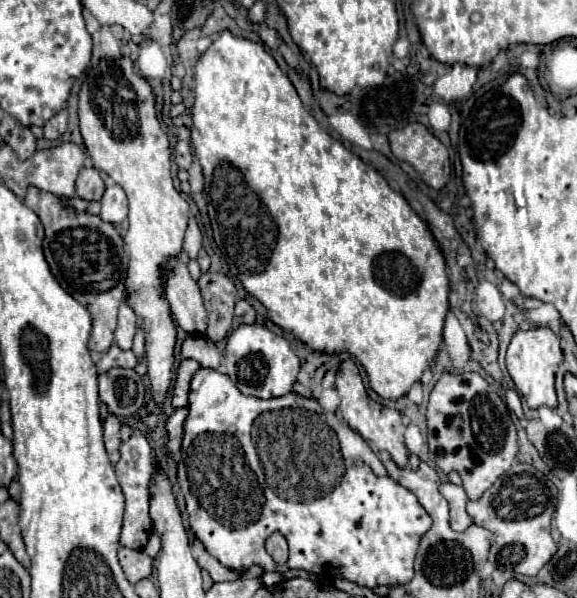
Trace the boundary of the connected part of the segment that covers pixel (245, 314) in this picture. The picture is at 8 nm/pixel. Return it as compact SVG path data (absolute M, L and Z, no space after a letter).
M241 299L241 301L237 301L237 305L235 305L233 327L245 325L245 323L255 323L255 311L253 311L253 307L251 307L245 299Z

